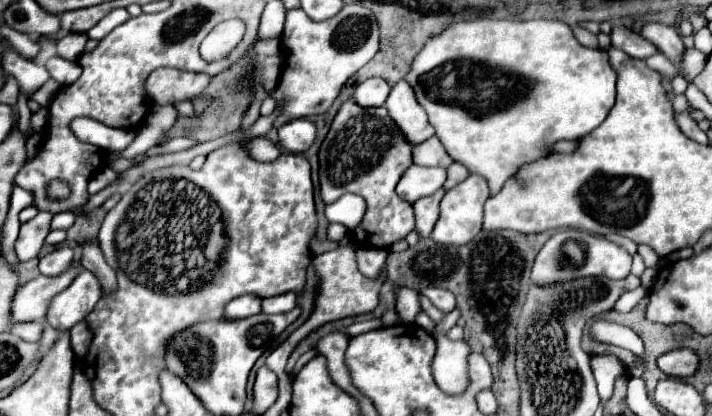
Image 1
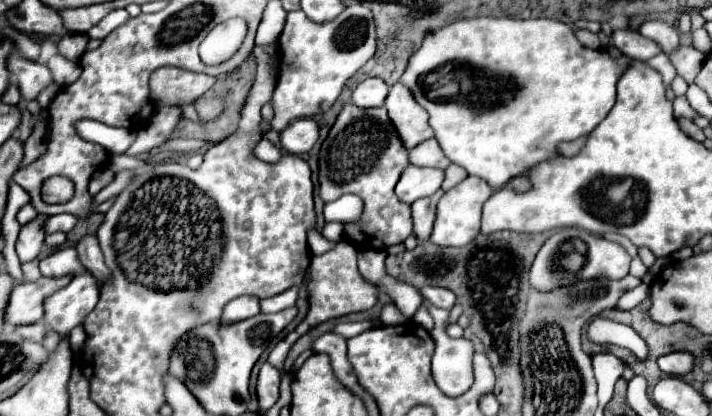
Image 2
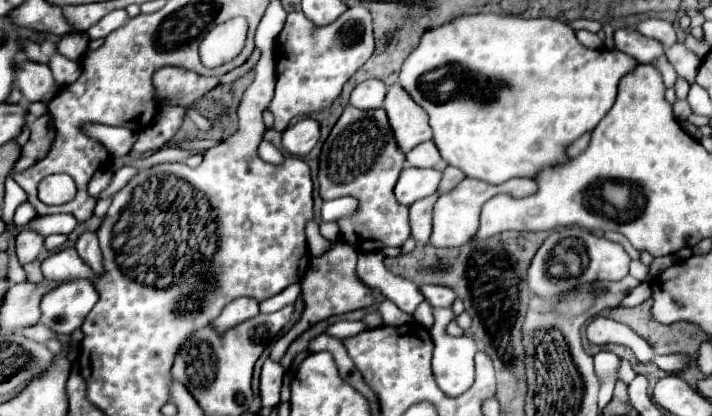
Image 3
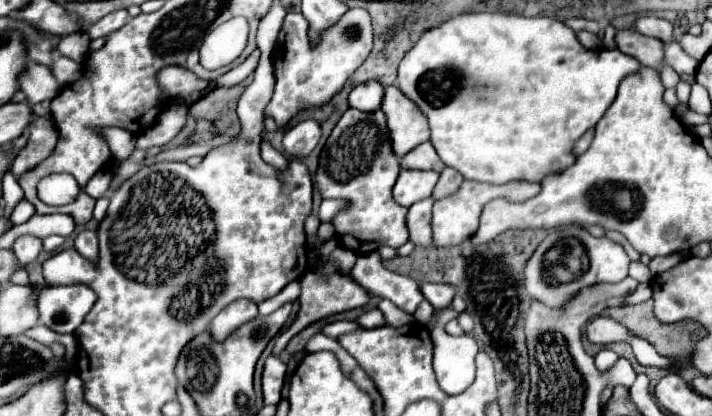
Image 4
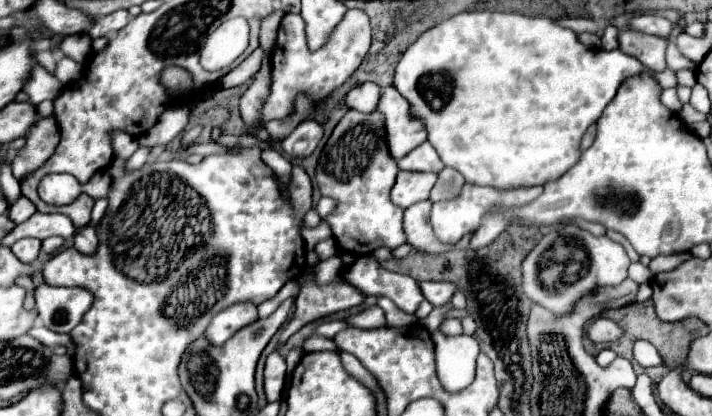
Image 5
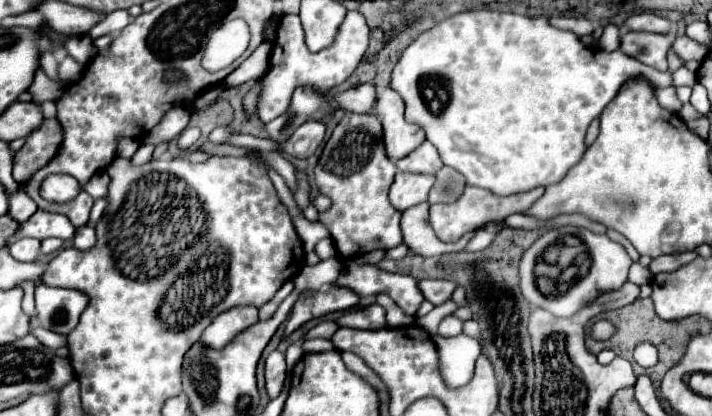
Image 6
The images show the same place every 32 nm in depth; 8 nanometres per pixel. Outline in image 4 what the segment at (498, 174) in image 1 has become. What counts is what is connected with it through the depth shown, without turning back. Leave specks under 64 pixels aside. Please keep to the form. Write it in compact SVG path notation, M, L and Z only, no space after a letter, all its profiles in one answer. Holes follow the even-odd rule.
M470 12L470 14L454 16L446 22L442 22L440 26L424 32L420 36L420 40L412 46L412 50L408 50L406 56L402 58L402 62L398 66L396 84L402 90L402 94L406 94L418 106L418 110L422 110L422 114L428 118L430 142L436 148L442 162L450 168L456 168L466 180L496 184L496 186L502 186L502 184L508 184L514 180L526 180L526 182L540 184L542 178L546 178L550 174L558 174L574 164L574 160L576 160L576 154L572 152L574 144L580 140L580 136L588 128L598 124L598 120L602 118L606 108L614 102L618 84L622 82L622 78L638 72L638 68L640 68L638 60L627 56L620 50L604 50L604 48L588 50L588 48L584 48L578 42L574 30L564 26L560 20L546 18L546 16L526 18L520 14L506 14L506 12Z

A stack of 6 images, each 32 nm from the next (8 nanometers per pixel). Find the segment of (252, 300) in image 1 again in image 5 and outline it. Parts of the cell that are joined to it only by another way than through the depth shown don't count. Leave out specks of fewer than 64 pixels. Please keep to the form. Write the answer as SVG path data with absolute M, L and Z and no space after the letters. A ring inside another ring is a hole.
M234 304L228 310L216 314L210 326L204 332L204 338L214 346L222 346L228 338L232 338L238 330L258 320L258 310L254 304Z

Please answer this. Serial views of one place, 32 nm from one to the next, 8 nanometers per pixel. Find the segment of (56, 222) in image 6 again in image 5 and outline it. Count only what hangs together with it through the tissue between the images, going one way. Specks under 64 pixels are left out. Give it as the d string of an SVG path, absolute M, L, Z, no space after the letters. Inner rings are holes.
M36 212L34 216L30 216L24 224L18 224L4 240L2 246L12 246L16 240L20 238L50 238L50 236L60 236L60 238L70 238L74 236L76 228L72 224L72 220L64 214L42 214Z

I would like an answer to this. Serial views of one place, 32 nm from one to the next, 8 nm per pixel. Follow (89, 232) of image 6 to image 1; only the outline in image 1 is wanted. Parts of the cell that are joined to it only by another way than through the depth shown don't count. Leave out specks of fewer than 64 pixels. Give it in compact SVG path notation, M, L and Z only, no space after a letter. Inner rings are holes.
M88 240L80 248L82 248L82 256L80 256L82 268L90 270L100 280L102 290L108 290L108 292L114 290L116 288L116 276L114 276L114 270L106 264L100 246L96 242Z

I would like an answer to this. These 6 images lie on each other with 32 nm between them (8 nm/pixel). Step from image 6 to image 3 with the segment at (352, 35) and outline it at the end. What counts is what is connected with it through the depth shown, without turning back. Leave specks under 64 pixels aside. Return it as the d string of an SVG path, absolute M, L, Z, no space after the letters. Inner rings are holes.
M354 6L348 8L336 22L316 28L302 12L290 12L286 18L286 24L278 36L276 48L274 48L274 60L276 60L276 92L272 102L268 104L268 110L274 114L274 128L278 132L286 130L290 120L300 114L320 112L332 104L332 100L340 94L344 82L372 56L374 52L374 36L372 36L372 16L366 8Z

